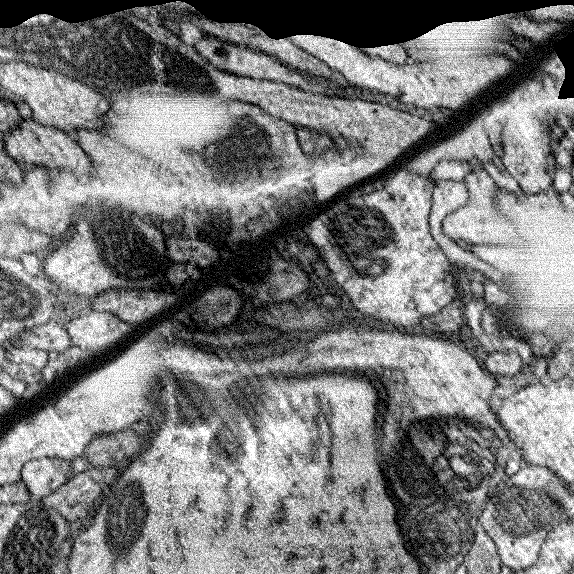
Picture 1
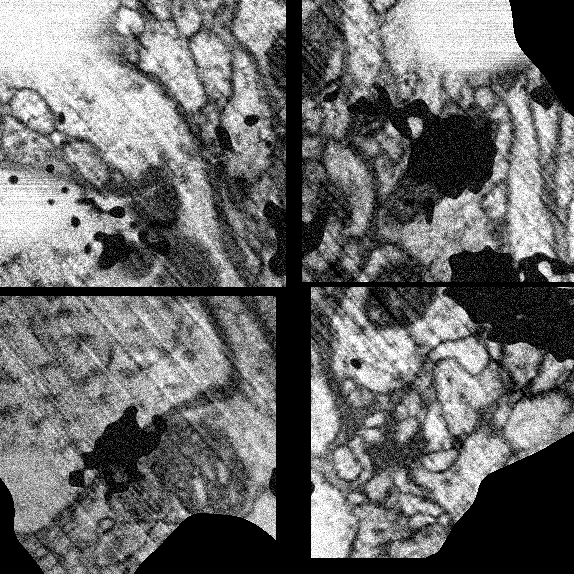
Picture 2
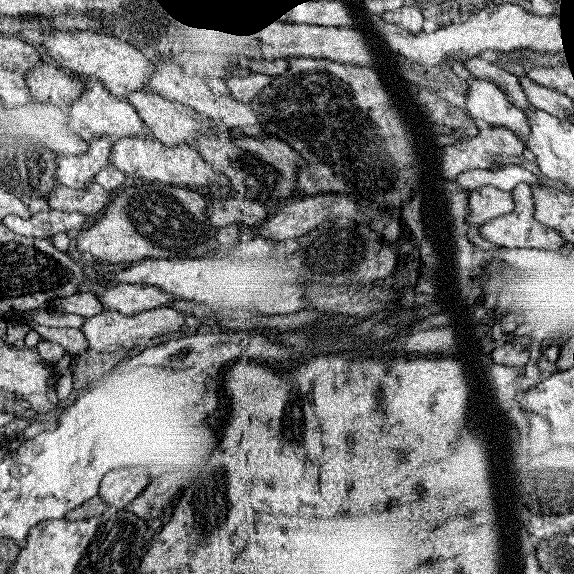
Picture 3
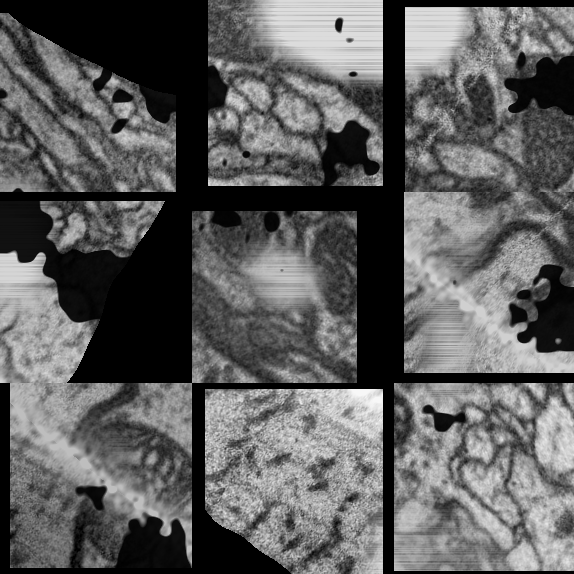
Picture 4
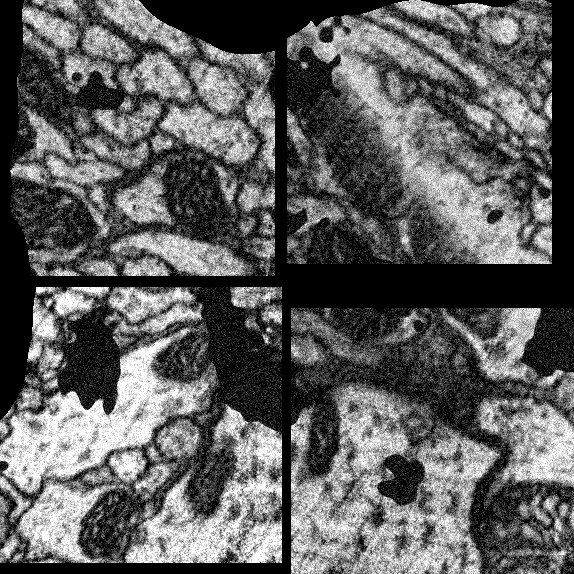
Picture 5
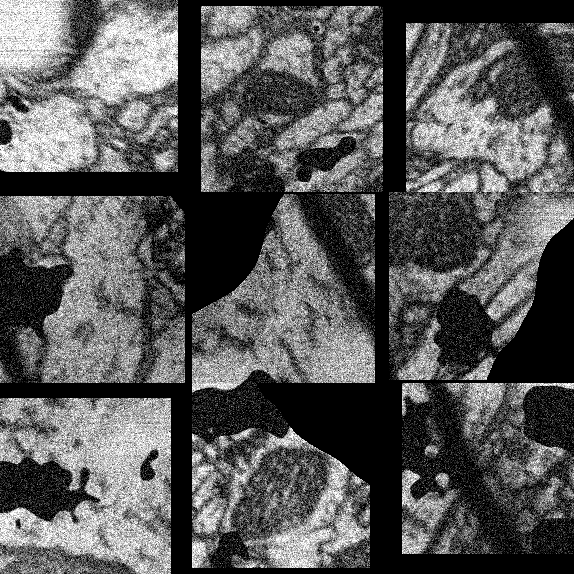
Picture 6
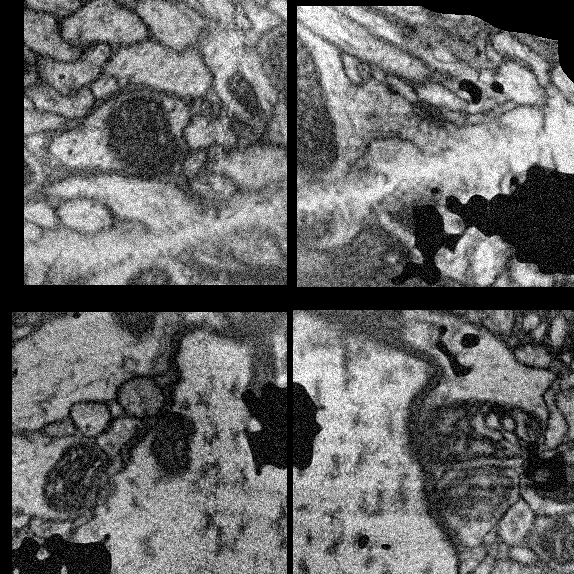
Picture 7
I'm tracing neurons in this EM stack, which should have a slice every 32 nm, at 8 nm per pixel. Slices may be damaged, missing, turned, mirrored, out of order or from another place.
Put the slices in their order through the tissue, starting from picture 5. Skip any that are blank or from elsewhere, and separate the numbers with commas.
5, 7, 4, 3, 6, 1, 2

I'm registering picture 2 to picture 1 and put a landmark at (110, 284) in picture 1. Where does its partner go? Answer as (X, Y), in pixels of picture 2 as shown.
(257, 51)

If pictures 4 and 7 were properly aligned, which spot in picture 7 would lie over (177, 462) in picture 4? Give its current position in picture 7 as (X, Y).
(514, 416)

